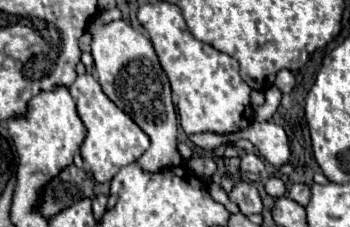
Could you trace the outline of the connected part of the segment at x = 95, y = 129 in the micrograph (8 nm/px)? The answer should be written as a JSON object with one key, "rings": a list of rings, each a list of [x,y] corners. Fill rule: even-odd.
{"rings":[[[90,74],[78,76],[68,90],[76,102],[78,116],[88,130],[88,134],[80,146],[80,154],[82,154],[84,162],[90,166],[96,182],[110,182],[122,166],[132,164],[142,156],[142,152],[148,148],[150,140],[142,132],[142,128],[102,92],[98,80],[94,80]]]}

